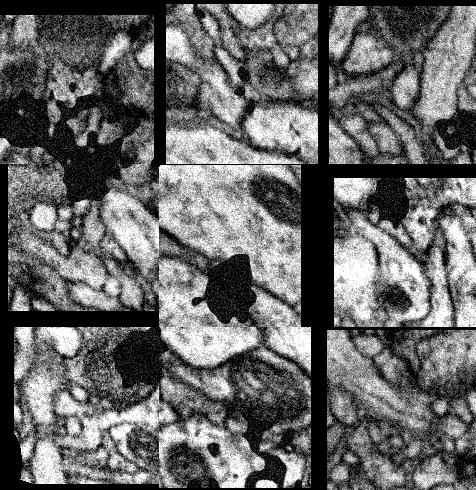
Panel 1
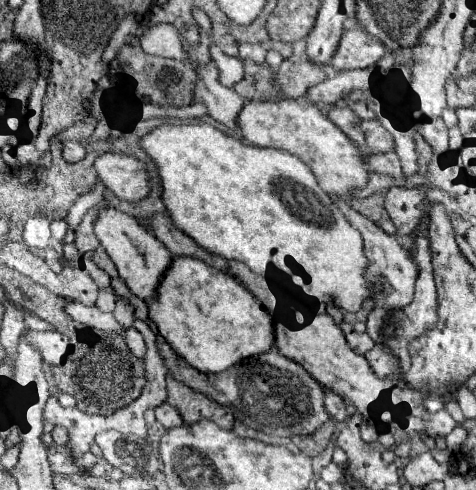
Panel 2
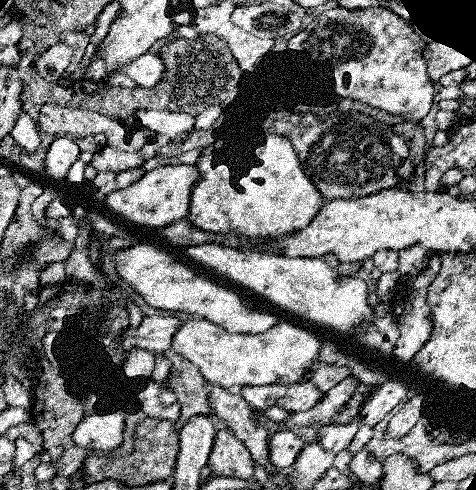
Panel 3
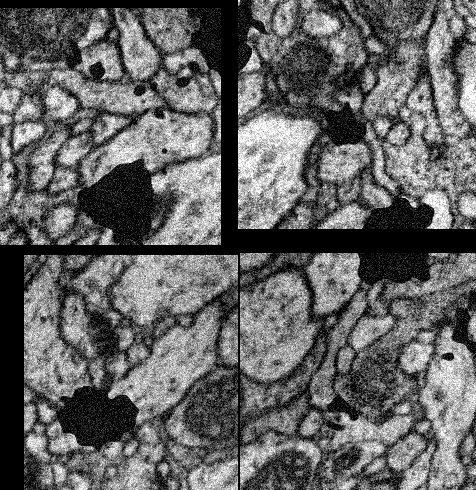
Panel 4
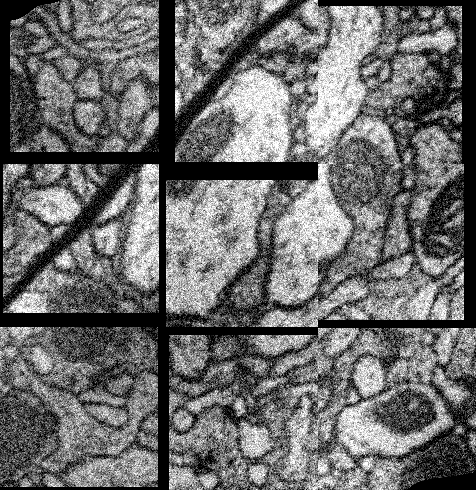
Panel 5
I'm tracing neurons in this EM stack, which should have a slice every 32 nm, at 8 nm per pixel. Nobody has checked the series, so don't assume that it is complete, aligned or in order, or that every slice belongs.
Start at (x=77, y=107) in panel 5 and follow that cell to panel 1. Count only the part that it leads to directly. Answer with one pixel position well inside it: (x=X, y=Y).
(x=404, y=87)

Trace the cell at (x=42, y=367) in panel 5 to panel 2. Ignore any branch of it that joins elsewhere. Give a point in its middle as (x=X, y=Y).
(x=161, y=40)

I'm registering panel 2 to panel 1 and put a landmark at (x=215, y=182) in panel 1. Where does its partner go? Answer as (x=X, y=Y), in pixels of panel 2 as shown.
(x=231, y=181)

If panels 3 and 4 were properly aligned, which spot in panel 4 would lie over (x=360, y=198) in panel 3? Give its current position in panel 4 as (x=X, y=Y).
(x=194, y=381)

